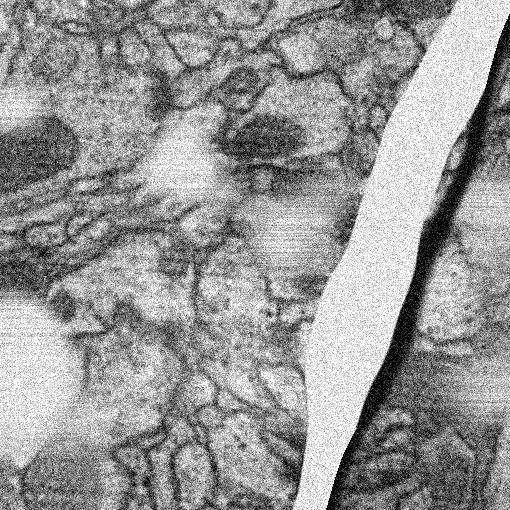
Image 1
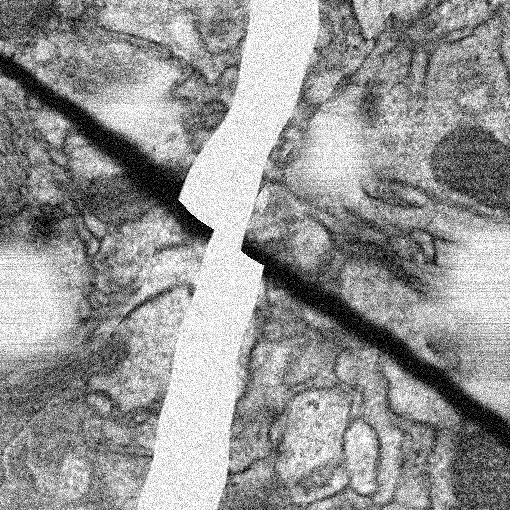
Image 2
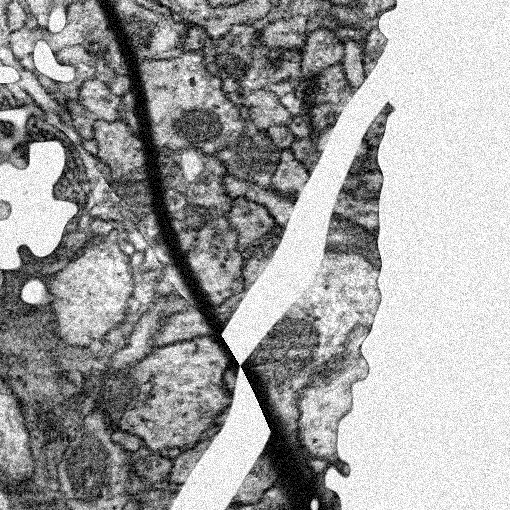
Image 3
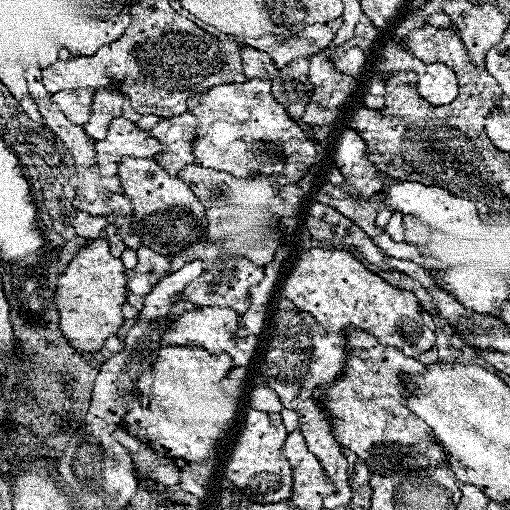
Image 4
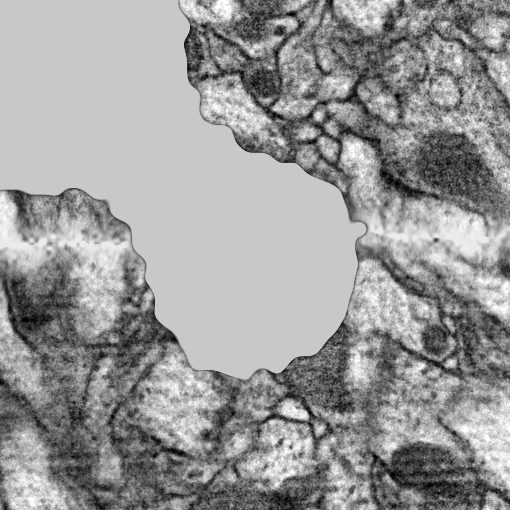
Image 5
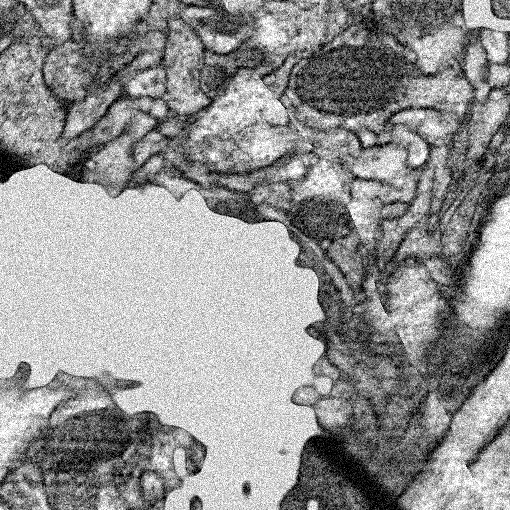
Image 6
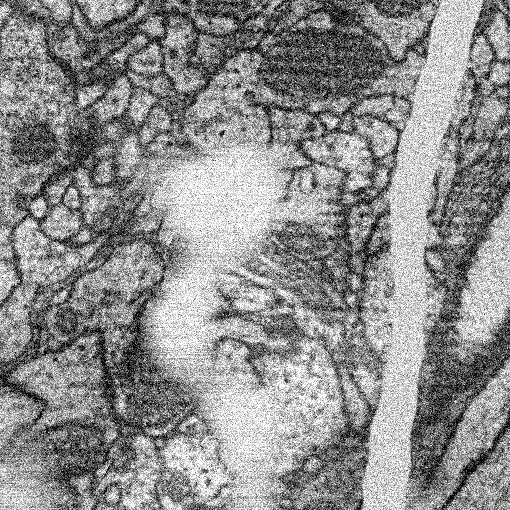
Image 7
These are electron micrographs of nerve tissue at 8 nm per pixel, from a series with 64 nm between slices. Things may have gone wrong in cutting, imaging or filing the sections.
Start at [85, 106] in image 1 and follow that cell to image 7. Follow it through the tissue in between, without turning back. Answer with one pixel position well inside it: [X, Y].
[28, 123]

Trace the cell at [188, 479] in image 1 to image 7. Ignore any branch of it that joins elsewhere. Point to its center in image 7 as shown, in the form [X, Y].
[138, 506]

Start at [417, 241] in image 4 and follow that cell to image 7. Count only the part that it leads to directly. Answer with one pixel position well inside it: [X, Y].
[71, 197]

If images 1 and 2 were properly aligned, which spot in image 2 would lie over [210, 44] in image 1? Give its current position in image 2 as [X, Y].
[308, 82]

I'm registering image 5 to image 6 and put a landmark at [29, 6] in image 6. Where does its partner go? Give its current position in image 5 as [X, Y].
[442, 4]

